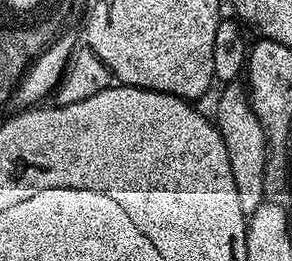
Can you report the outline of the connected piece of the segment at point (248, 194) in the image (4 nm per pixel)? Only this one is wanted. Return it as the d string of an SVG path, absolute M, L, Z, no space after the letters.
M236 80L229 81L223 88L217 102L214 121L219 128L226 152L230 159L230 170L238 189L238 204L246 218L251 217L266 200L264 196L265 164L269 158L268 142L263 126L249 101L245 87Z

